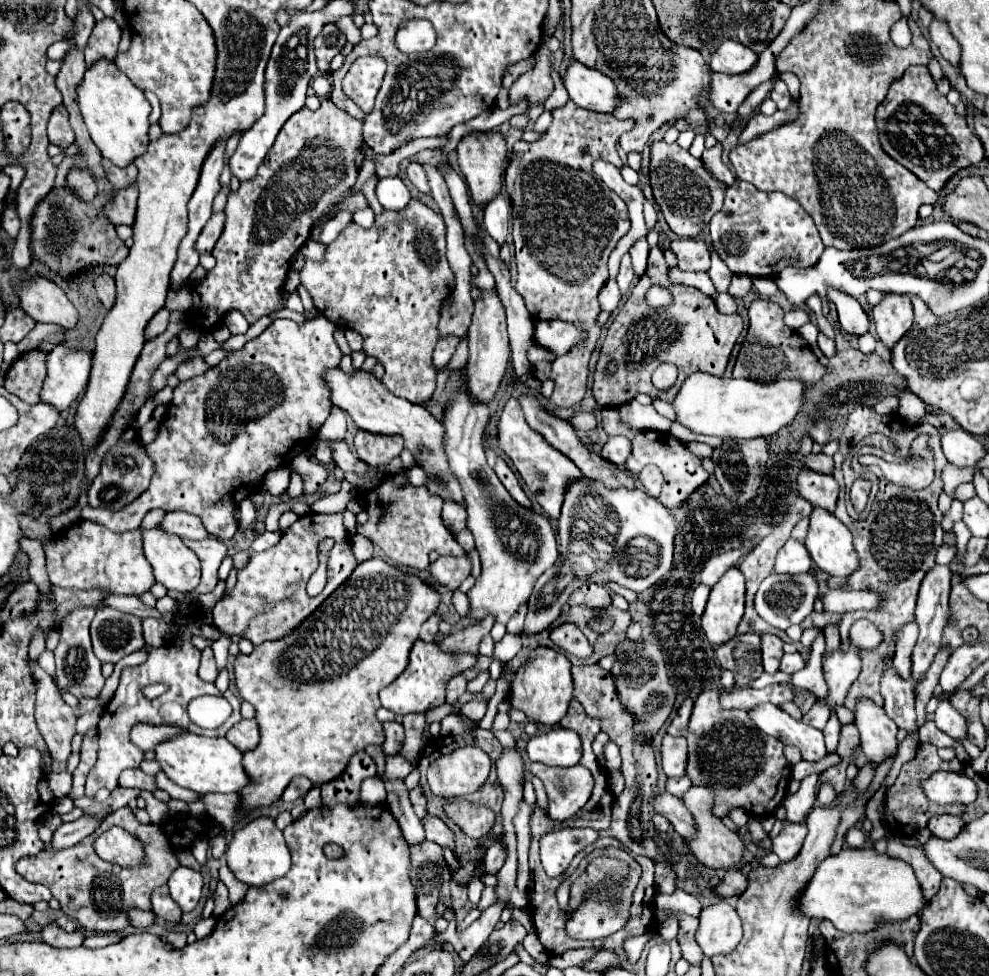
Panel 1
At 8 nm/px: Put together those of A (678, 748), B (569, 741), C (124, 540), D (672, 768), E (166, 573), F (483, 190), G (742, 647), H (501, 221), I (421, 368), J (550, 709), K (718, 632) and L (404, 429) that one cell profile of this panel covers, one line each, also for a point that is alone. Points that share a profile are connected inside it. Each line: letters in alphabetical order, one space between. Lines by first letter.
A D
B
C
E
F
G
H
I
J
K
L

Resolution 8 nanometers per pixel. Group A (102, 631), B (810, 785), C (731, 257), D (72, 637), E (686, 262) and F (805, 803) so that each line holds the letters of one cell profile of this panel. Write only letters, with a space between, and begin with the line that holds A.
A
B F
C
D
E

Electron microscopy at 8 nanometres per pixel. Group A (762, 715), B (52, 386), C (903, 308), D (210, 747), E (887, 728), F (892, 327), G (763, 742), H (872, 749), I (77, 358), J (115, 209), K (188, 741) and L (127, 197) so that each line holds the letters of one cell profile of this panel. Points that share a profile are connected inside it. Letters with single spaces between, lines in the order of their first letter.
A
B I
C F
D K
E H
G
J L

